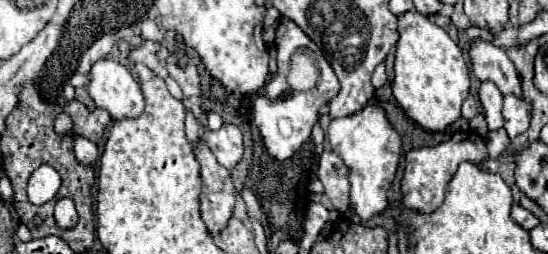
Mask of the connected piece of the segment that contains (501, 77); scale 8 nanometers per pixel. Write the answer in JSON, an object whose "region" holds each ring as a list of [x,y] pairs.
{"region":[[[474,39],[470,45],[474,73],[480,81],[492,81],[502,95],[522,97],[522,83],[508,55],[490,41]]]}

